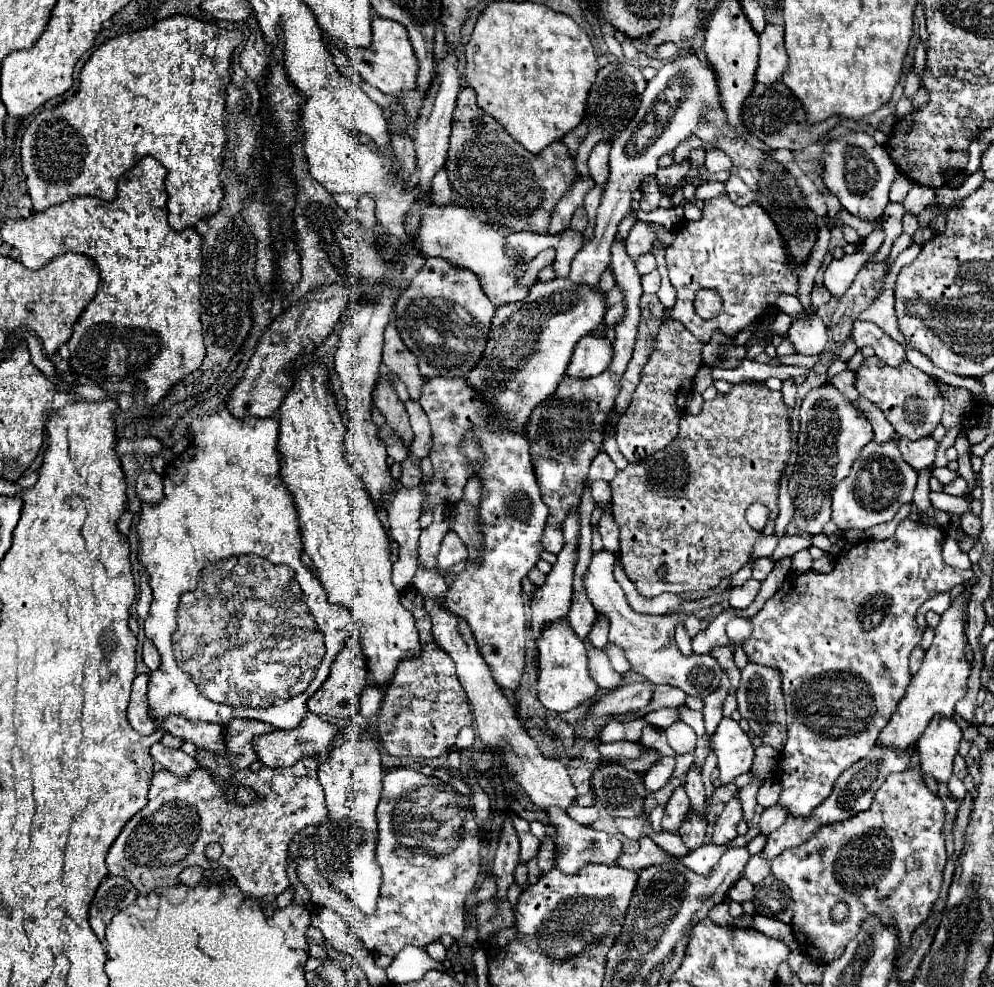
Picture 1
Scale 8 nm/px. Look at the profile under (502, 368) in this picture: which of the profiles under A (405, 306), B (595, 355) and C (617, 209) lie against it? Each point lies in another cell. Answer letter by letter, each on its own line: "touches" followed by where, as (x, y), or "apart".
A: touches (485, 343)
B: touches (572, 352)
C: touches (581, 284)

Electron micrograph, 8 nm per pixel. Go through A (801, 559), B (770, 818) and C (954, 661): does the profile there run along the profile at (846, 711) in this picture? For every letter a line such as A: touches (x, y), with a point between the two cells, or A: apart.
A: touches (801, 573)
B: touches (784, 808)
C: touches (894, 710)

